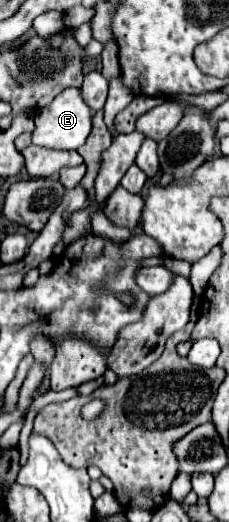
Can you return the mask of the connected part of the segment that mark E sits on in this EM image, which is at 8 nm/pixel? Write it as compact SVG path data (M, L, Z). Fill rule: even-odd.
M64 89L48 109L42 109L42 113L36 113L34 117L36 129L32 133L32 143L42 145L48 149L78 149L84 145L86 137L92 131L92 109L84 103L80 89Z

